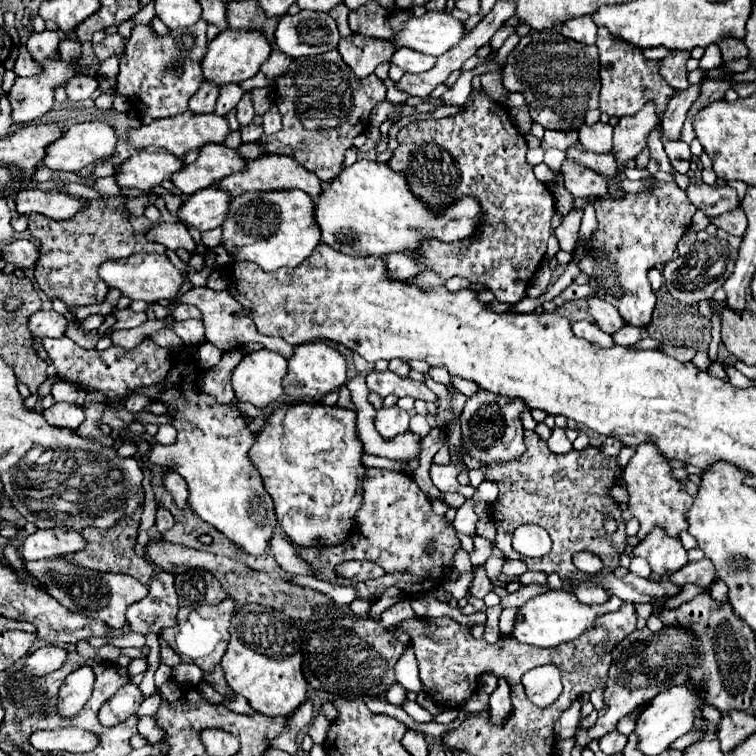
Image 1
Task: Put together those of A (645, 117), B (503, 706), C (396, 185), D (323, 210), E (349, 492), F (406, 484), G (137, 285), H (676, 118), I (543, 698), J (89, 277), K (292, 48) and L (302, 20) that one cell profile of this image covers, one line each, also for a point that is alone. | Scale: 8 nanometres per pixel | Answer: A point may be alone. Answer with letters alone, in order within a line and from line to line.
A
B
C D
E
F
G
H
I
J
K L

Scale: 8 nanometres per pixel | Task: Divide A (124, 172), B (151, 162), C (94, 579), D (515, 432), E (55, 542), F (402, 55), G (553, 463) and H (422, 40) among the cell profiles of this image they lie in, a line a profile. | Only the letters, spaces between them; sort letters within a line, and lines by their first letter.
A B
C
D
E
F
G
H

